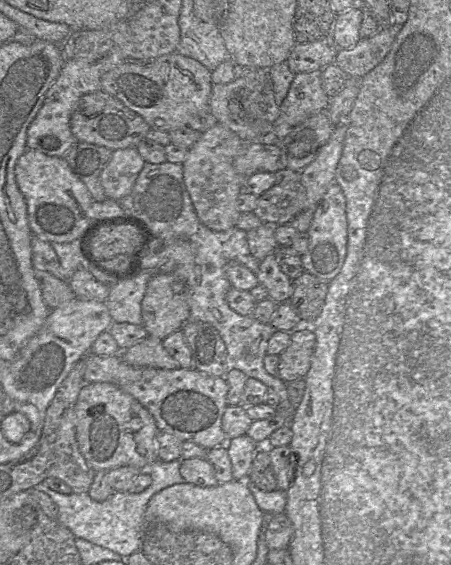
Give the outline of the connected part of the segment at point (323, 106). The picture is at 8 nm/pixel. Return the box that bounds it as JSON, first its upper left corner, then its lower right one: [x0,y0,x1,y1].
[280,71,329,127]

